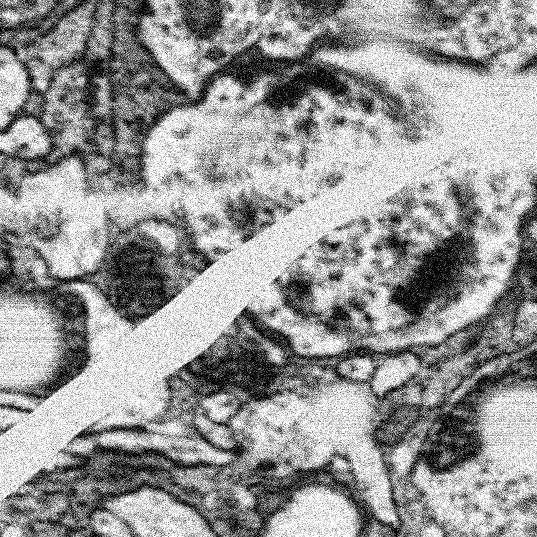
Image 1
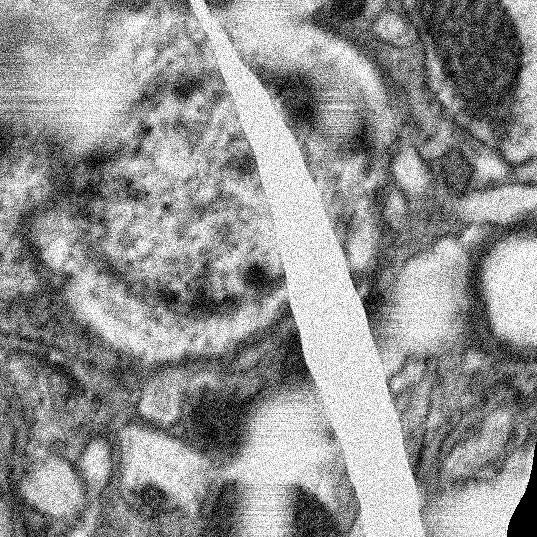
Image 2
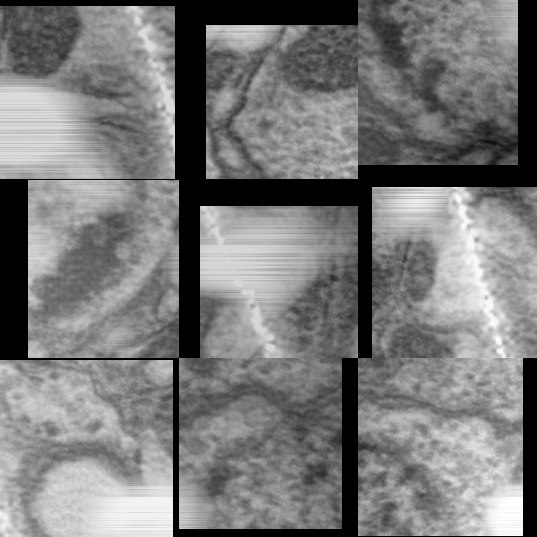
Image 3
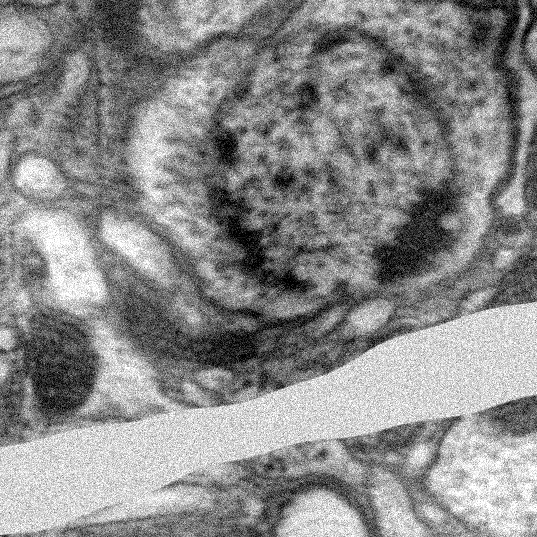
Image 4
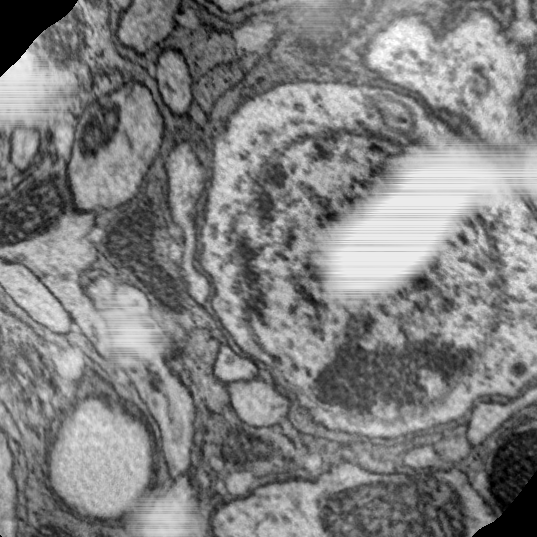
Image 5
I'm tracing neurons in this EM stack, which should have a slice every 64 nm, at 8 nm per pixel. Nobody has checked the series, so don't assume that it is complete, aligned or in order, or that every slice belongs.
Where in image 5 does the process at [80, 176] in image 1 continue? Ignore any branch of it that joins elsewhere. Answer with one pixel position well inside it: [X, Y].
[109, 156]

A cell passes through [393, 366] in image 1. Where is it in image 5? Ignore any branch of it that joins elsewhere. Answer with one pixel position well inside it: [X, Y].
[255, 402]

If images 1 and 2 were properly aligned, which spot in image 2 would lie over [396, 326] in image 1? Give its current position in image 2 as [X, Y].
[362, 158]

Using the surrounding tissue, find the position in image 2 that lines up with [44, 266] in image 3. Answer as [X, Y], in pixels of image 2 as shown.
[325, 151]

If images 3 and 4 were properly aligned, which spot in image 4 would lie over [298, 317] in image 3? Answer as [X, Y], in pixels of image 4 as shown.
[70, 124]

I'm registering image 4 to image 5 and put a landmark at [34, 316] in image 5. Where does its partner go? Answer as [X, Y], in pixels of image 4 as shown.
[197, 513]

